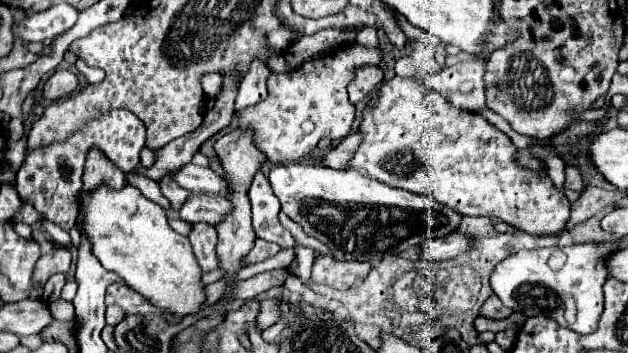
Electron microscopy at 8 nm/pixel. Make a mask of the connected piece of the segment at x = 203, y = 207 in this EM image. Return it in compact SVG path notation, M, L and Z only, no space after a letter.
M192 193L180 209L180 219L186 223L210 223L216 227L230 211L232 203L228 199L206 193Z

